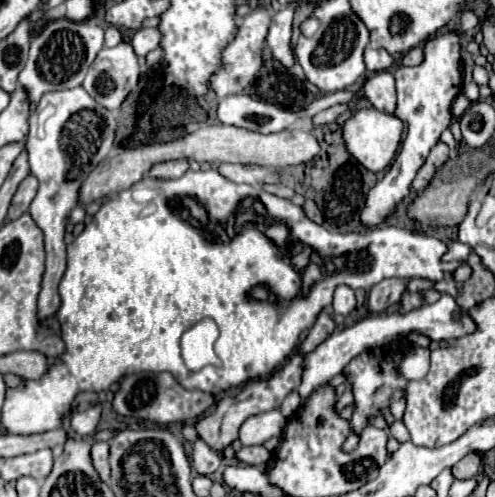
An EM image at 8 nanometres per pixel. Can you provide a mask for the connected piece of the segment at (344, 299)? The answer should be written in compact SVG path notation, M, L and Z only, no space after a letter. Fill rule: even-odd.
M341 285L335 289L335 297L333 297L333 313L339 315L349 315L355 309L355 293L351 287Z

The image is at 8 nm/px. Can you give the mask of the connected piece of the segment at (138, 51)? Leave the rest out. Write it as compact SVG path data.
M155 27L139 29L139 31L133 35L133 39L131 39L131 45L133 45L135 55L137 55L137 57L145 57L149 51L157 49L159 39L161 39L161 35L157 35L157 29L155 29Z

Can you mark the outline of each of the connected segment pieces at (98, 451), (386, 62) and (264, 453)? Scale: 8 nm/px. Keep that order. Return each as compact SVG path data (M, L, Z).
M103 441L93 443L91 447L91 459L93 459L93 467L99 473L99 477L103 481L109 481L109 445Z
M371 47L365 49L365 65L367 65L367 71L379 73L379 71L389 69L393 63L395 63L395 59L385 49L371 49Z
M255 445L255 447L243 447L237 453L237 459L245 465L261 465L265 461L269 461L269 451L263 445Z

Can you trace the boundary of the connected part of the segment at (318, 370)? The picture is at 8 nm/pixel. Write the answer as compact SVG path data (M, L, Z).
M443 293L443 297L437 303L425 305L425 307L409 311L405 315L389 313L389 315L379 315L379 317L367 317L353 327L333 333L329 339L325 339L325 343L321 343L317 349L313 349L311 353L305 355L301 383L297 387L297 393L301 395L301 399L307 399L317 387L329 383L335 375L339 375L343 371L345 363L349 363L349 359L353 359L353 355L359 355L361 351L365 351L369 347L387 347L389 343L393 343L409 333L421 333L433 341L449 341L449 339L459 339L463 335L471 335L475 331L477 331L477 325L471 319L471 315L465 309L461 309L457 305L457 301L447 293Z

